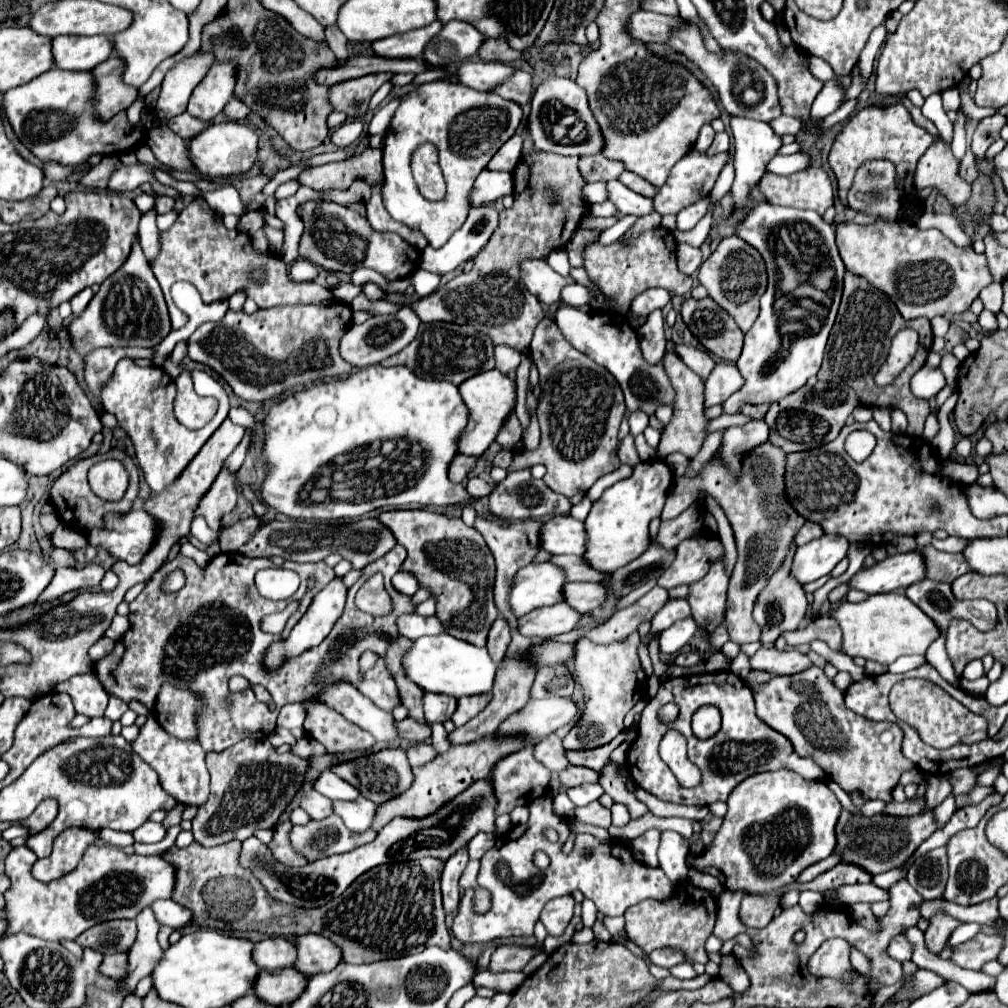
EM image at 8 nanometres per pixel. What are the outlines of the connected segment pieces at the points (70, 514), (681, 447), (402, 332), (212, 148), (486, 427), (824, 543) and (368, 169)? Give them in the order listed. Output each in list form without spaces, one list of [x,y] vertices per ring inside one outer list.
[[[109,450],[109,452],[105,454],[105,458],[115,458],[115,460],[121,460],[121,462],[123,462],[123,466],[125,466],[125,470],[127,470],[127,474],[129,474],[129,488],[127,488],[125,496],[123,496],[119,502],[109,502],[109,500],[101,500],[99,496],[91,494],[91,488],[89,488],[89,484],[87,484],[87,472],[89,472],[89,468],[91,468],[95,462],[101,460],[101,454],[95,454],[95,456],[89,456],[89,458],[81,458],[81,460],[77,460],[75,464],[67,466],[67,470],[55,480],[55,484],[53,484],[53,488],[51,488],[51,504],[59,510],[59,514],[63,516],[65,522],[71,522],[71,524],[73,524],[73,520],[75,520],[83,530],[91,530],[91,528],[95,528],[95,526],[101,524],[103,514],[107,514],[107,512],[129,512],[129,510],[131,510],[133,500],[137,498],[137,492],[139,492],[137,468],[135,468],[133,460],[131,460],[125,452],[121,452],[121,450]]]
[[[667,350],[665,358],[665,372],[669,376],[669,382],[675,390],[675,404],[673,404],[673,418],[667,424],[663,436],[661,436],[661,444],[659,444],[659,454],[661,456],[669,456],[673,452],[683,452],[687,458],[693,458],[699,452],[699,446],[705,440],[705,416],[703,416],[703,380],[699,380],[699,376],[695,372],[691,372],[691,368],[687,368],[683,364],[683,360],[679,360],[679,356],[675,356],[675,352]]]
[[[403,306],[401,310],[397,310],[393,314],[383,314],[383,316],[369,318],[367,322],[363,322],[359,326],[353,324],[341,340],[341,348],[339,348],[341,358],[345,358],[355,368],[365,368],[365,366],[371,366],[371,364],[379,364],[381,360],[401,352],[417,336],[419,322],[421,320],[415,316],[415,312],[411,312],[409,306]]]
[[[221,122],[213,124],[189,142],[189,156],[193,166],[211,178],[217,176],[235,176],[247,172],[257,158],[257,132],[239,122]]]
[[[493,368],[489,372],[475,374],[467,378],[463,384],[459,384],[459,394],[469,410],[469,422],[465,430],[461,432],[461,436],[457,438],[457,452],[479,458],[489,448],[489,444],[497,438],[497,432],[503,426],[503,420],[515,408],[515,400],[517,400],[515,384],[507,376],[503,376],[499,370]]]
[[[821,536],[795,550],[791,576],[801,582],[813,582],[821,576],[831,574],[831,570],[847,556],[849,542],[843,536]]]
[[[365,148],[359,156],[343,162],[313,166],[299,176],[299,182],[313,190],[347,190],[355,180],[365,180],[369,186],[383,180],[383,150]]]

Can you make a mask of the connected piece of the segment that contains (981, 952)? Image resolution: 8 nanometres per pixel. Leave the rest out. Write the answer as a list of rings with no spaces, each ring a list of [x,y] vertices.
[[[979,932],[969,942],[963,942],[957,948],[953,948],[953,954],[951,954],[949,960],[959,968],[981,970],[981,966],[985,962],[995,960],[999,956],[1001,942],[1003,942],[1003,938],[997,936],[997,934]]]

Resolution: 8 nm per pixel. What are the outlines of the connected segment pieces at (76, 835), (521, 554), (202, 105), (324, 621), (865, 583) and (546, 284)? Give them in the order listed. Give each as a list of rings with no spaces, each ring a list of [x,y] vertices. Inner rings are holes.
[[[87,828],[63,830],[53,844],[53,852],[47,858],[37,858],[37,862],[31,868],[31,874],[35,876],[35,880],[41,882],[51,882],[61,878],[63,874],[71,872],[77,866],[85,848],[95,844],[97,840],[99,840],[99,831]]]
[[[475,518],[475,524],[473,524],[475,530],[481,532],[481,536],[485,538],[493,558],[495,558],[495,564],[497,564],[497,580],[495,580],[495,604],[499,608],[499,612],[503,616],[507,616],[511,628],[515,628],[515,616],[511,616],[511,612],[507,612],[507,592],[509,592],[509,586],[511,586],[511,576],[527,566],[535,554],[539,552],[539,528],[541,528],[541,522],[537,520],[515,520],[515,522],[509,522],[507,526],[501,526],[493,520],[483,520],[483,518]]]
[[[213,64],[189,98],[189,114],[199,120],[215,118],[231,100],[235,88],[235,68],[231,64]]]
[[[333,578],[333,580],[329,582],[329,586],[323,588],[323,590],[313,598],[313,604],[311,604],[309,610],[303,614],[303,618],[299,620],[299,624],[291,630],[289,638],[287,638],[287,640],[281,640],[281,642],[275,642],[275,644],[269,648],[269,652],[267,652],[267,656],[265,656],[265,666],[267,666],[267,668],[277,668],[283,660],[287,660],[287,658],[291,658],[291,656],[297,656],[297,654],[305,652],[307,648],[317,646],[319,642],[323,642],[323,640],[329,636],[331,628],[335,626],[337,618],[339,618],[341,612],[343,612],[345,594],[347,594],[347,588],[343,588],[341,578]]]
[[[913,550],[907,554],[887,556],[873,566],[863,566],[849,580],[849,586],[865,594],[883,594],[905,590],[917,580],[923,580],[923,556]]]
[[[523,260],[521,280],[541,304],[555,304],[555,300],[559,300],[561,288],[565,284],[576,283],[570,276],[559,276],[545,260]]]

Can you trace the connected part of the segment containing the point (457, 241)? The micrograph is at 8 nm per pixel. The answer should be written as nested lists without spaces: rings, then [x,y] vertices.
[[[491,206],[475,208],[469,212],[467,222],[451,236],[451,240],[443,248],[425,246],[421,252],[419,268],[445,276],[453,272],[463,262],[475,258],[475,254],[489,242],[491,234],[499,224],[499,214]]]

